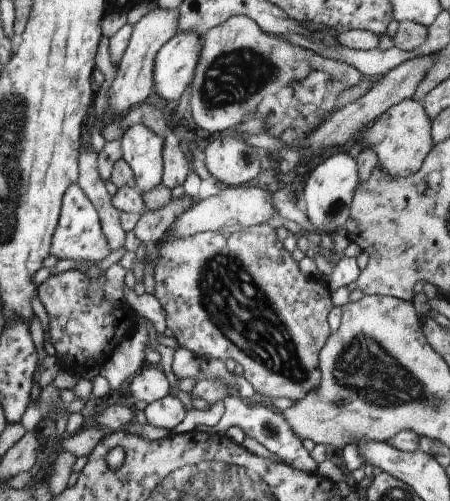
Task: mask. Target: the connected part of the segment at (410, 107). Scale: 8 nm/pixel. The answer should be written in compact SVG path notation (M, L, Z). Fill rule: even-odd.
M402 100L396 106L382 112L372 124L368 124L358 134L360 148L370 148L378 158L378 170L382 170L390 178L408 178L418 172L428 152L434 148L432 144L432 120L426 116L422 102L418 100Z

